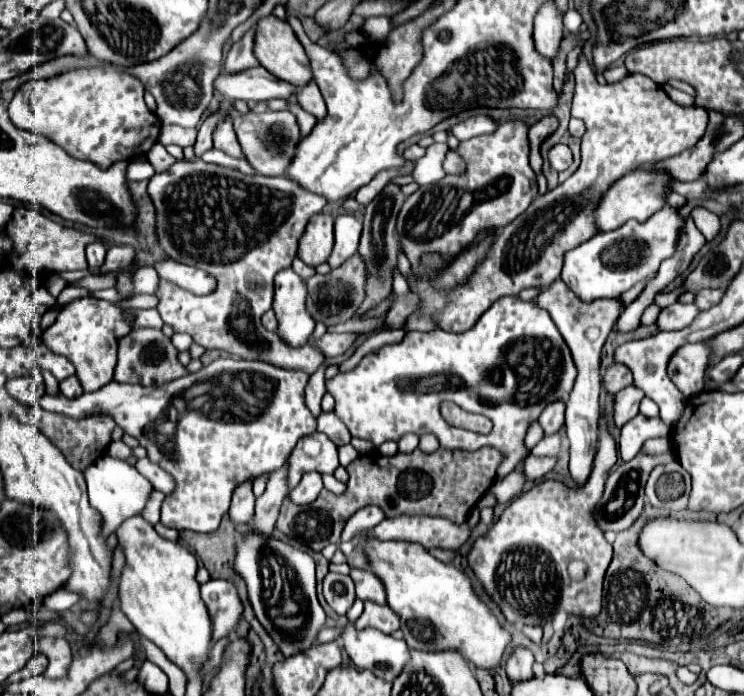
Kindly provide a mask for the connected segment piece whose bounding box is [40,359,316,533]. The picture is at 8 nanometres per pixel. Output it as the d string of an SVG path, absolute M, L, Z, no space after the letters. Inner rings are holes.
M216 359L198 373L190 373L158 387L112 381L98 391L82 393L74 399L68 399L62 393L46 393L42 395L40 405L46 411L64 413L76 419L96 413L110 415L116 425L124 429L124 433L130 433L138 439L138 443L148 451L148 459L166 469L176 481L176 489L162 501L162 525L178 531L192 529L198 533L210 533L218 529L222 515L228 513L232 491L240 483L280 469L292 453L296 441L316 431L316 419L304 403L304 387L308 379L310 375L306 371L282 369L264 361Z

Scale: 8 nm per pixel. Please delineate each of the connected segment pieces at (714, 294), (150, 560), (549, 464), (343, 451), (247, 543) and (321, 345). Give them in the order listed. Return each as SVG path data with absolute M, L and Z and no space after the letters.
M702 289L702 291L698 291L696 297L694 297L694 305L696 305L698 309L706 311L706 309L714 307L714 305L720 301L720 295L722 295L722 293L724 293L722 289Z
M134 515L128 521L124 521L116 529L118 545L124 551L126 563L122 567L120 575L120 587L118 587L118 597L120 597L120 609L122 613L132 621L136 631L150 639L154 645L158 645L164 655L174 661L180 669L186 673L198 673L202 667L202 661L208 655L208 649L212 645L212 621L208 617L208 611L204 603L200 601L200 585L194 579L196 577L196 557L194 553L184 547L178 541L168 541L160 537L154 527L142 519L142 515Z
M528 455L528 457L522 461L522 475L526 477L528 483L538 481L538 479L542 479L548 471L554 469L556 461L558 461L556 457L534 457L534 455Z
M352 445L340 447L338 453L340 453L340 465L342 465L342 467L348 467L348 465L358 457L358 451L356 451Z
M250 533L236 543L236 571L248 585L248 597L258 621L276 641L284 657L314 645L326 615L316 599L314 559L308 553L274 537Z
M326 333L322 339L310 343L316 345L326 357L340 357L356 345L356 337L356 333Z

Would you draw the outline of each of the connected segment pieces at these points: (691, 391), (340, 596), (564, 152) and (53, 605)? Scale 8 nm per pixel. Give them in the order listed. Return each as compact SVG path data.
M686 343L668 361L668 377L684 397L700 393L700 379L708 365L708 347L704 343Z
M328 573L324 577L324 599L338 615L346 615L356 599L354 581L348 575Z
M554 145L550 149L548 157L550 157L550 163L556 171L564 171L572 165L572 151L570 151L568 145Z
M64 588L56 590L54 593L46 596L46 607L56 612L61 612L75 605L81 596L78 593L72 593Z

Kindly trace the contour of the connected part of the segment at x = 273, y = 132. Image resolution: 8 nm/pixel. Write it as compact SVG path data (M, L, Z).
M266 111L266 113L248 113L238 115L232 119L234 131L238 135L240 147L246 155L246 161L260 173L260 175L284 175L288 165L292 163L292 157L296 153L296 147L302 139L300 127L296 117L290 111Z

